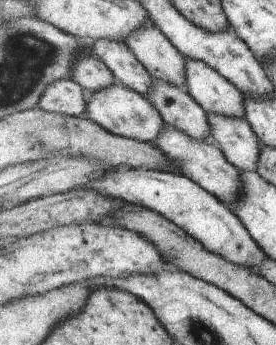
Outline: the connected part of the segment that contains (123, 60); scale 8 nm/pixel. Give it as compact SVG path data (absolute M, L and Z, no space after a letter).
M99 39L92 43L95 45L94 54L107 64L119 83L145 97L149 95L151 85L156 81L128 45L109 39Z

